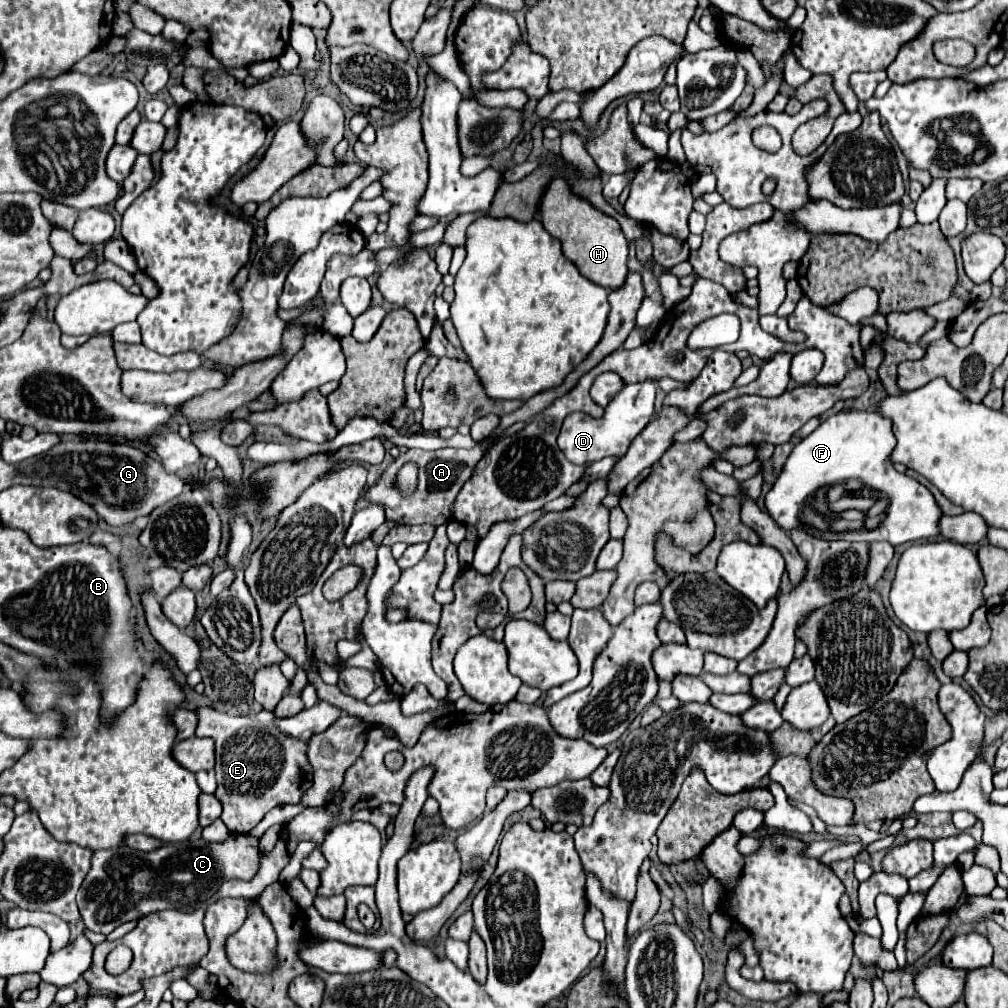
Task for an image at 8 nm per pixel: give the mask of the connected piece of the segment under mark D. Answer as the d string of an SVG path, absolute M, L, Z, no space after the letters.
M652 381L626 385L606 407L604 417L594 419L586 413L570 413L558 435L558 447L566 459L574 465L590 465L604 457L622 457L632 439L650 423L654 415L654 393L656 385Z

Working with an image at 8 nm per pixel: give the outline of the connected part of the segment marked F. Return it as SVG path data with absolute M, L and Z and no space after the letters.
M850 411L850 413L836 413L830 415L826 421L818 425L806 439L802 439L788 455L776 483L766 493L764 505L768 515L778 523L780 529L804 529L822 539L840 539L832 531L812 531L804 523L804 507L806 501L822 487L844 485L848 479L856 479L862 485L882 493L888 497L886 519L872 531L850 531L852 541L888 541L894 547L916 541L916 539L930 539L940 535L940 517L942 509L938 507L934 495L916 479L898 473L894 465L888 461L892 449L896 447L896 437L892 433L890 419L876 415L874 411Z

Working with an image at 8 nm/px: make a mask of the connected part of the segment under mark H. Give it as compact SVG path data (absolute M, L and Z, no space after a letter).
M554 177L546 185L542 203L538 203L536 217L550 235L562 241L564 255L572 263L576 263L584 277L606 289L616 289L624 283L628 273L628 239L624 237L614 217L604 215L590 201L578 199L578 195L570 191L570 183L566 183L566 177Z

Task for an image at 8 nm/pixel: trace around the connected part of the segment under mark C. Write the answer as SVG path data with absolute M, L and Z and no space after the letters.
M230 835L224 843L204 843L196 839L162 845L150 853L134 851L126 845L96 851L92 869L76 895L76 903L86 929L108 935L124 921L136 921L154 911L196 911L214 895L224 879L252 879L258 869L258 855L258 839L248 835Z

